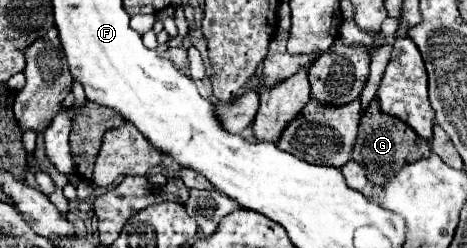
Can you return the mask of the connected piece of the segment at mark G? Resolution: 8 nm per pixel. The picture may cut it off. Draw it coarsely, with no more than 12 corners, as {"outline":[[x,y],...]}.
{"outline":[[377,100],[361,116],[353,160],[381,186],[431,146]]}

